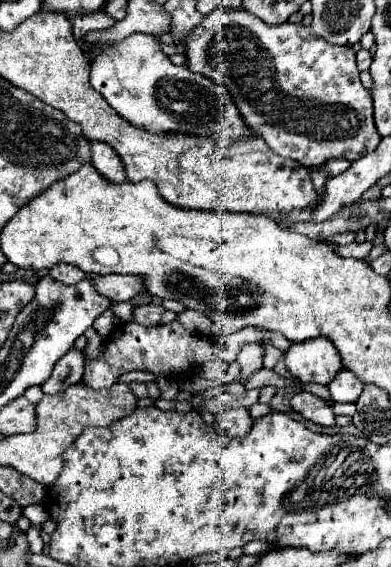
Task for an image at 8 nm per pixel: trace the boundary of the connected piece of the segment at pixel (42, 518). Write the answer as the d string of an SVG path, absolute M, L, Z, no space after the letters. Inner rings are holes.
M34 504L34 506L28 506L28 508L22 508L22 516L26 516L34 526L40 526L42 522L46 522L50 518L48 510L40 504Z

